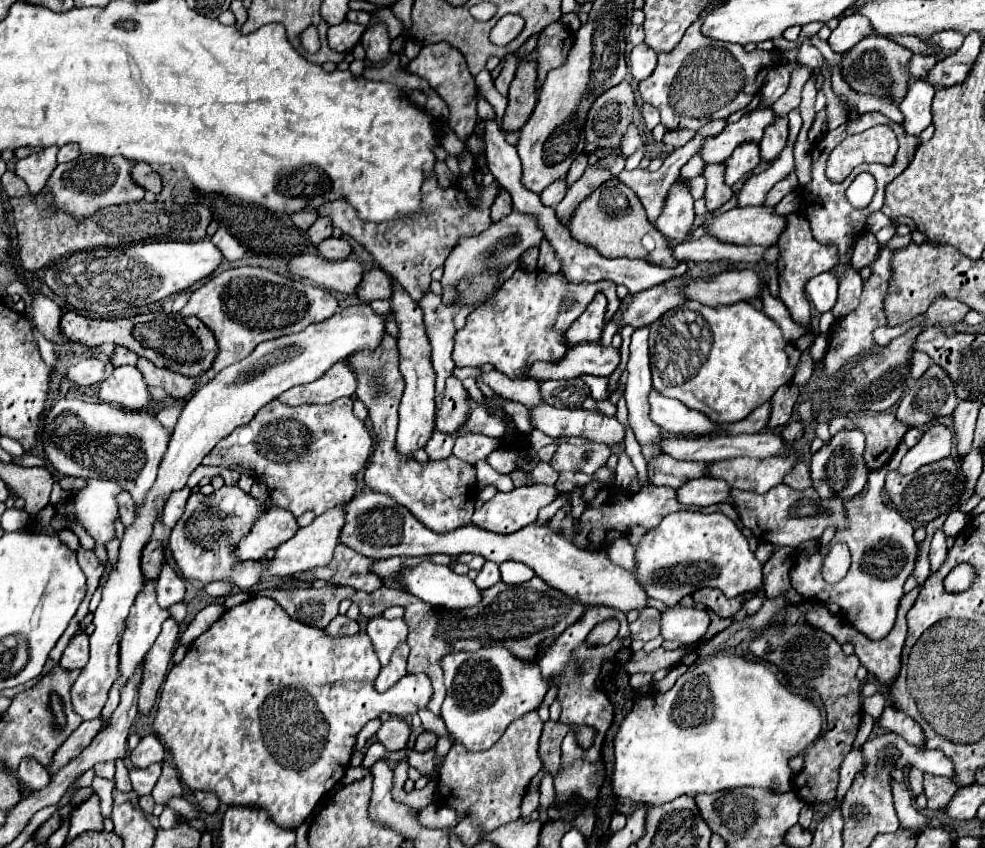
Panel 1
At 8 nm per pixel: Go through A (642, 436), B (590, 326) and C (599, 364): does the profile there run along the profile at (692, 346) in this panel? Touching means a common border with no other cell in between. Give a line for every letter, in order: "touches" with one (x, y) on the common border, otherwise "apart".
A: touches (649, 356)
B: apart
C: apart

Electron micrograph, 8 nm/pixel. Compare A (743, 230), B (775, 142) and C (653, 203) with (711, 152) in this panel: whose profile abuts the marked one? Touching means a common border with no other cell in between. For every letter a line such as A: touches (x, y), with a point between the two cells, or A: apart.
A: apart
B: touches (765, 128)
C: touches (709, 136)

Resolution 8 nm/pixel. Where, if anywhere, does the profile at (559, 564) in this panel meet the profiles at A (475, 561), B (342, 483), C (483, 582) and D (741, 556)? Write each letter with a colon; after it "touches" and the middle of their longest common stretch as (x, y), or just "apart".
A: touches (471, 553)
B: touches (353, 496)
C: touches (492, 561)
D: touches (641, 585)

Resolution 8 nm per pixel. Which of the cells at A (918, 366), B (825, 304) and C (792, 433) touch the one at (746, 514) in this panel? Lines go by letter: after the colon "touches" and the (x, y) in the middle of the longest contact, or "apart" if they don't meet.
A: apart
B: apart
C: apart

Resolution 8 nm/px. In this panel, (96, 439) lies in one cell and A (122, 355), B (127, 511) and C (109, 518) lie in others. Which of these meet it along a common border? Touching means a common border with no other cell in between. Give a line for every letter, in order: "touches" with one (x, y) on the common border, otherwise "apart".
A: apart
B: touches (132, 498)
C: touches (109, 479)

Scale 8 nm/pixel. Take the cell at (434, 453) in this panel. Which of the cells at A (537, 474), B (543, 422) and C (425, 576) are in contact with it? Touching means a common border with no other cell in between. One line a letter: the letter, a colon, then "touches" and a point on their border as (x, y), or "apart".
A: apart
B: apart
C: apart

